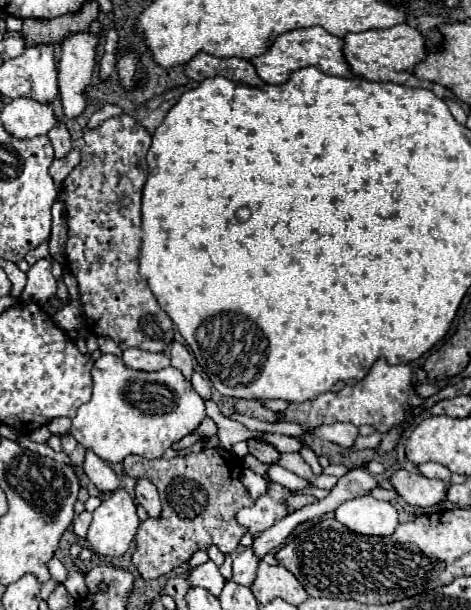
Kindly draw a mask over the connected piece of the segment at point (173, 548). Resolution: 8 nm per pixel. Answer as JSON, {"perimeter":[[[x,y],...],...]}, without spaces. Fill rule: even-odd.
{"perimeter":[[[212,447],[192,455],[178,455],[174,459],[144,459],[132,455],[124,459],[124,473],[130,477],[148,477],[162,501],[162,513],[156,519],[146,519],[138,527],[136,551],[132,563],[138,567],[144,579],[156,579],[170,573],[190,559],[196,549],[208,549],[216,545],[222,553],[232,553],[240,539],[248,533],[236,521],[236,513],[242,507],[252,505],[252,497],[240,481],[240,459],[222,449]],[[232,457],[232,459],[228,459]]]}

